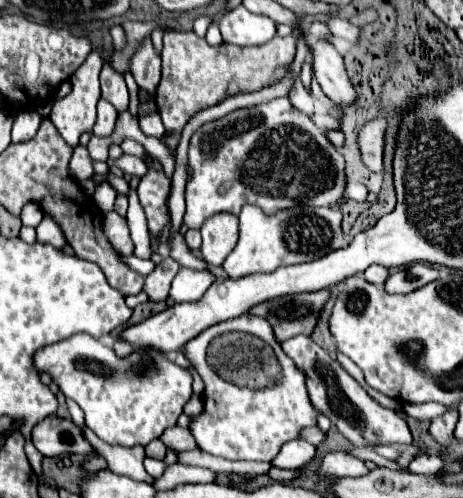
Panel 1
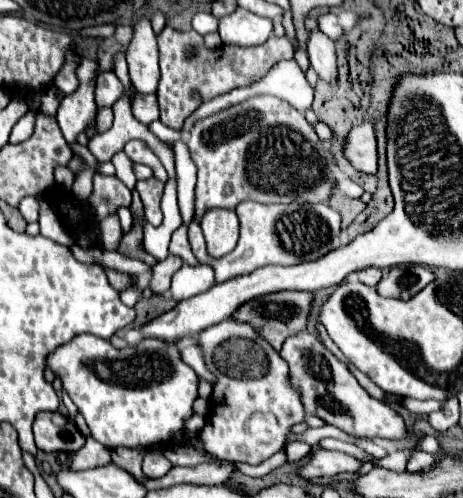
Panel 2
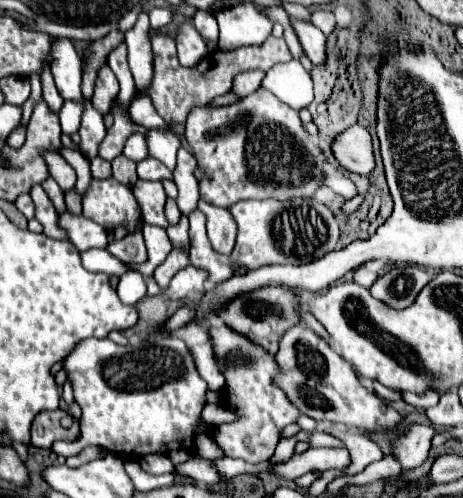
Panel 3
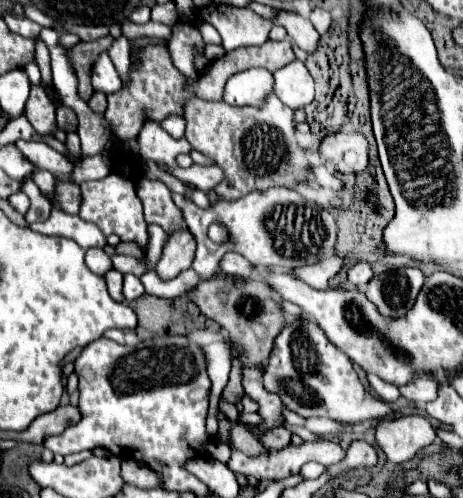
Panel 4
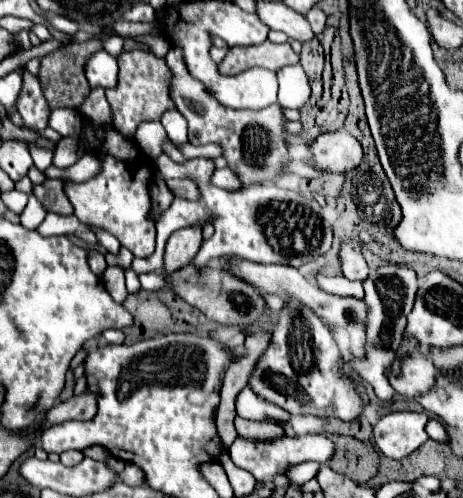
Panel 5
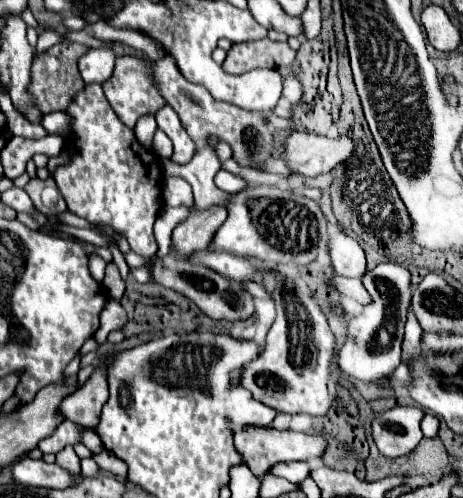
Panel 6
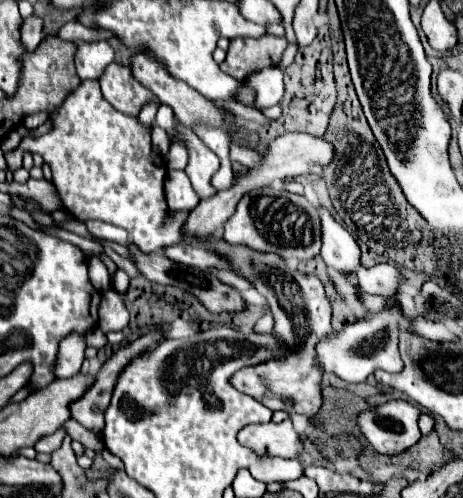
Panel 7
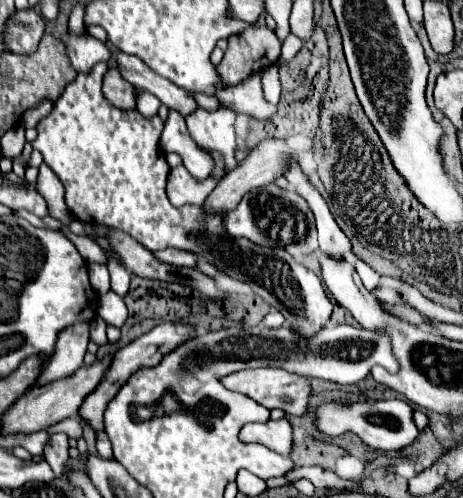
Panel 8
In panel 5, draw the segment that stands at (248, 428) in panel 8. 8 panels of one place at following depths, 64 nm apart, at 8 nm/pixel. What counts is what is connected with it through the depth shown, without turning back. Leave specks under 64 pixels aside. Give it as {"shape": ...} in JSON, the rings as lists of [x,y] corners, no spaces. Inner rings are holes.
{"shape":[[[306,434],[306,436],[296,436],[296,438],[280,438],[280,440],[274,440],[274,442],[252,442],[252,440],[244,440],[244,438],[236,438],[234,444],[230,446],[230,454],[232,454],[232,462],[238,466],[238,468],[244,468],[248,470],[258,482],[268,482],[272,480],[274,476],[278,474],[284,474],[284,470],[288,470],[290,466],[296,466],[296,464],[302,464],[302,462],[308,462],[308,460],[316,460],[320,464],[328,464],[332,460],[336,452],[336,446],[332,440],[324,438],[324,436],[312,436],[312,434]]]}

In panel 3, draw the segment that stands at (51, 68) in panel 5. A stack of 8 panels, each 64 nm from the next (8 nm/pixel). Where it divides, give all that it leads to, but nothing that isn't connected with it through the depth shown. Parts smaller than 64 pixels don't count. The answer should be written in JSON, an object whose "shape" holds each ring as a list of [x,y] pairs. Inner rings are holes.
{"shape":[[[118,26],[112,28],[112,32],[96,42],[92,42],[92,46],[88,48],[88,56],[86,56],[86,72],[82,74],[82,94],[90,100],[92,96],[92,88],[98,76],[98,70],[108,62],[108,54],[120,46],[124,42],[124,32],[118,30]]]}

